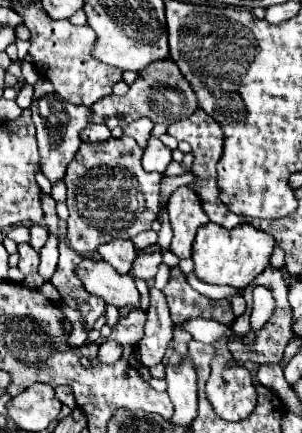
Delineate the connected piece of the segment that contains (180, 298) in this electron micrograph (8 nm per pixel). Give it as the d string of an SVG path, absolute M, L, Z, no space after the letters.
M179 267L171 269L171 281L165 287L165 297L171 309L171 319L175 325L193 319L193 317L205 317L205 319L215 319L221 323L231 325L235 315L231 311L229 301L213 301L209 297L203 297L197 293L185 279L183 271Z

